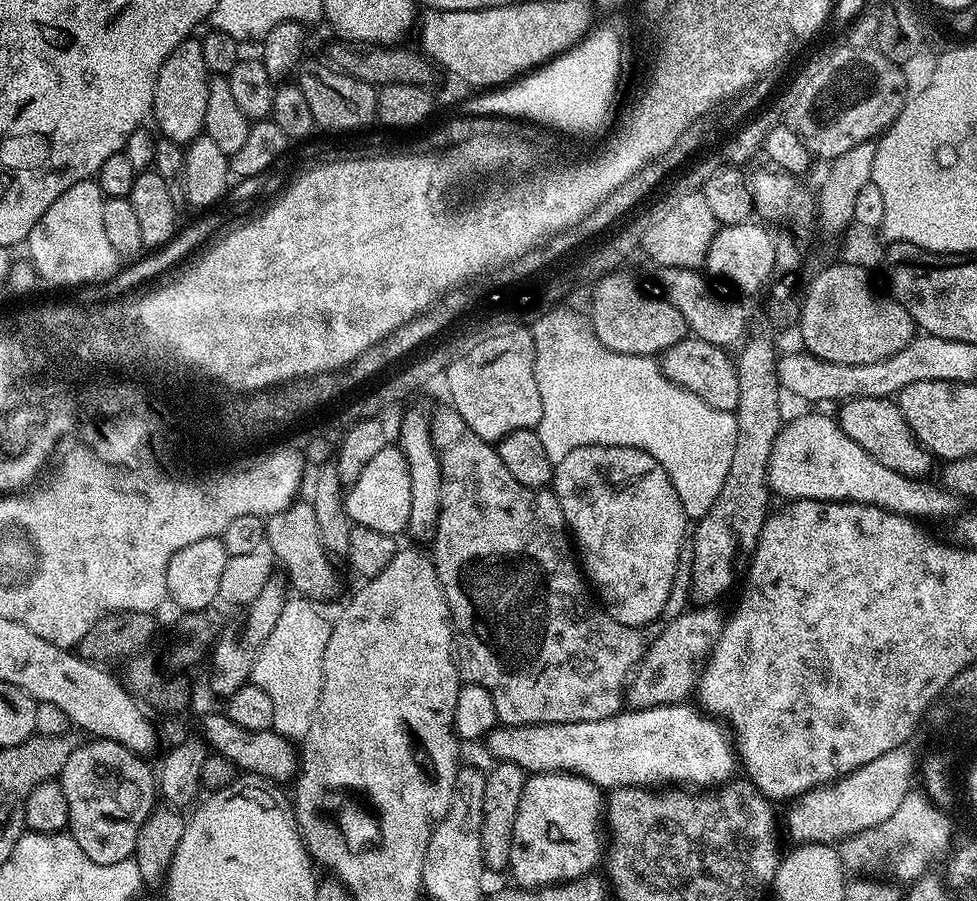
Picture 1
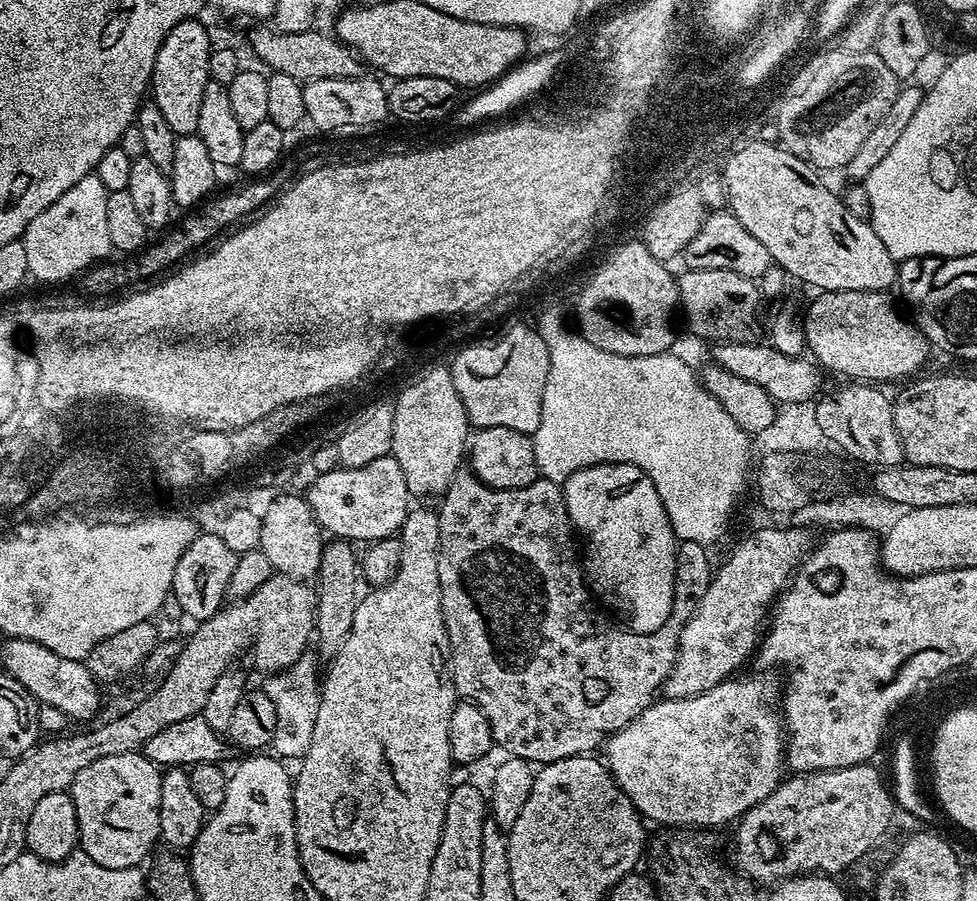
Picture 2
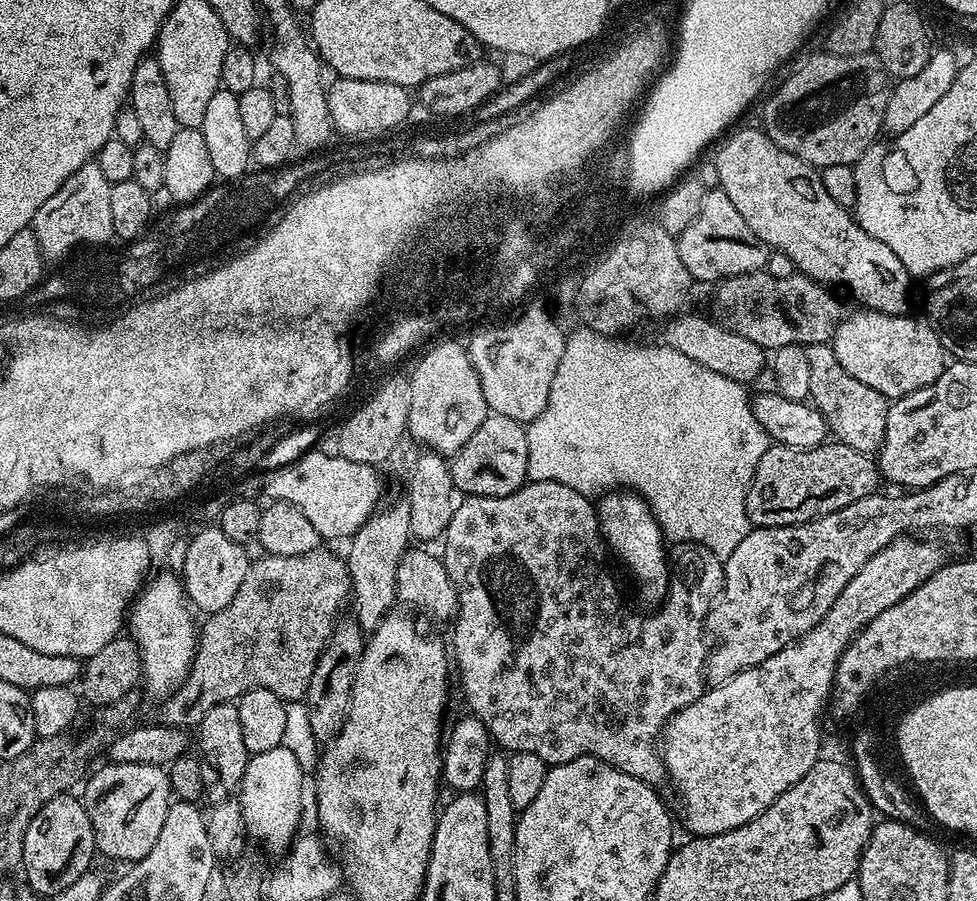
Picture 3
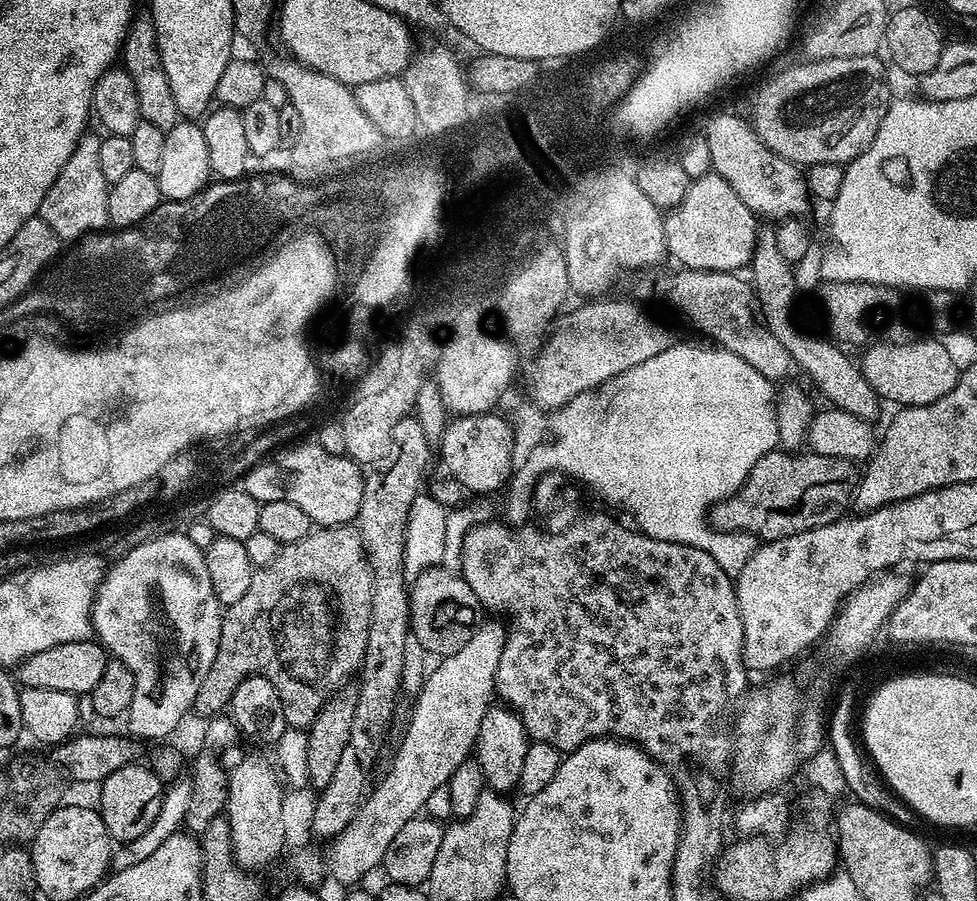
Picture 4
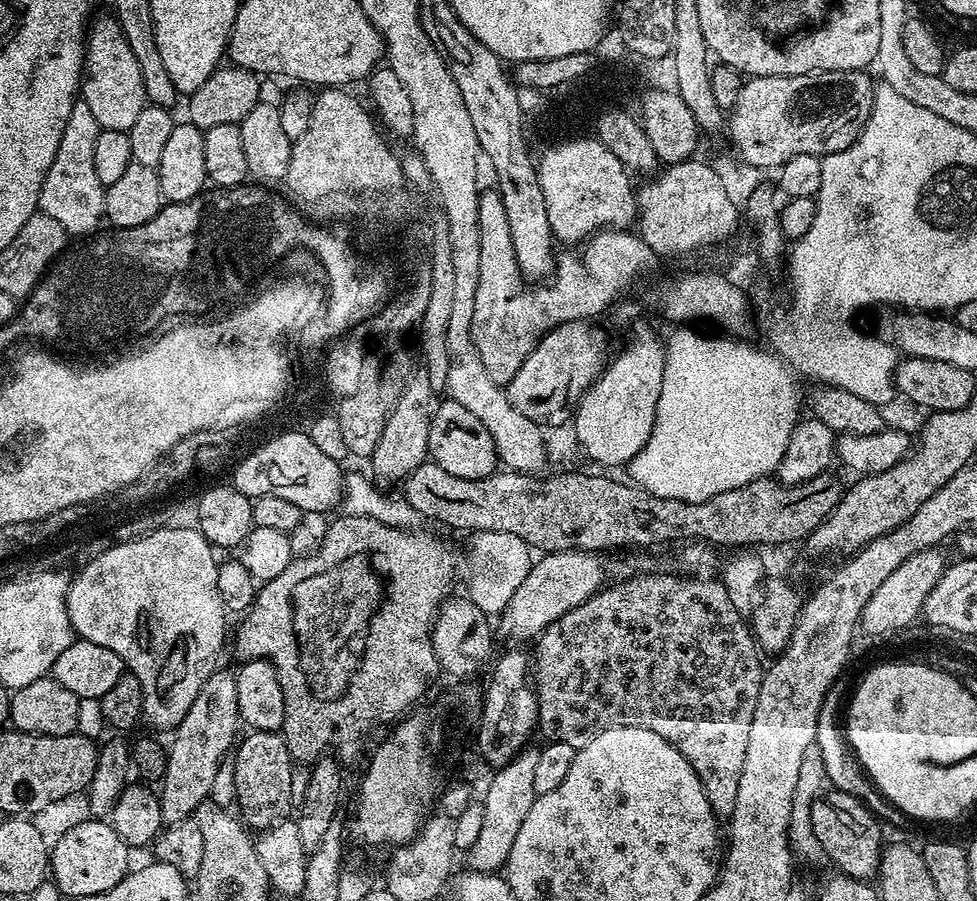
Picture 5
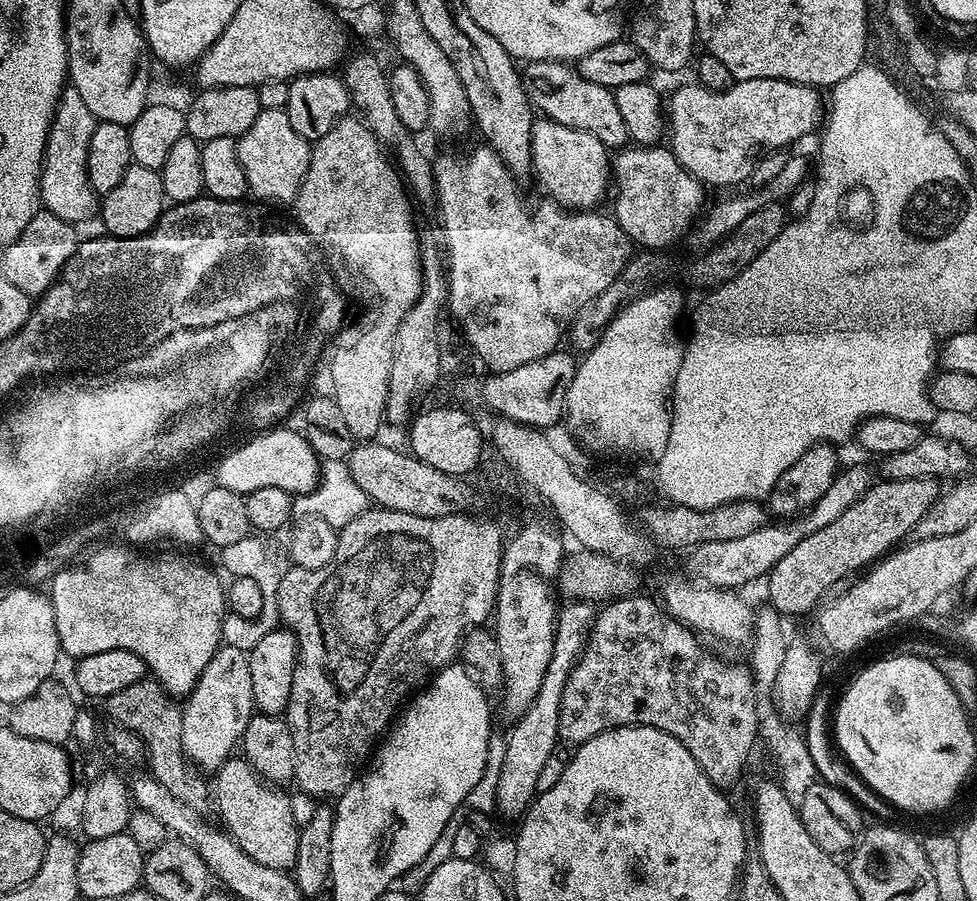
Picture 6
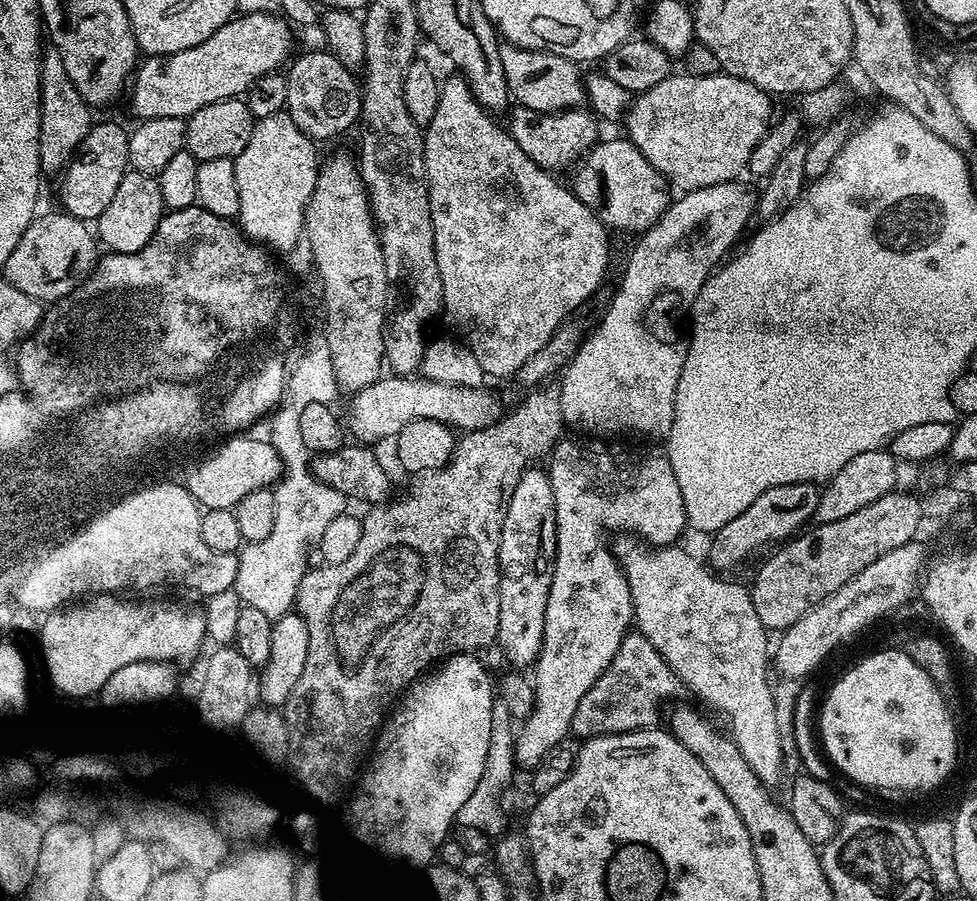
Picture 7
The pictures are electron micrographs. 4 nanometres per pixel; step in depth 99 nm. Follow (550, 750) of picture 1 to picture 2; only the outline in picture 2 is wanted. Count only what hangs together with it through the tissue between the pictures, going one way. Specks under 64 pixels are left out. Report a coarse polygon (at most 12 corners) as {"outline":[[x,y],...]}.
{"outline":[[772,680],[657,699],[603,759],[641,817],[739,821],[782,783]]}

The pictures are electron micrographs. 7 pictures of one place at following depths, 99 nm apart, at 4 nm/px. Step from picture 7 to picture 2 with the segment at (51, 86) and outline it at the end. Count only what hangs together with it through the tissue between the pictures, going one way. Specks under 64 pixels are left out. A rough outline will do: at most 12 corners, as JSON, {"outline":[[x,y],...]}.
{"outline":[[74,182],[25,230],[31,279],[56,284],[109,259],[109,192]]}

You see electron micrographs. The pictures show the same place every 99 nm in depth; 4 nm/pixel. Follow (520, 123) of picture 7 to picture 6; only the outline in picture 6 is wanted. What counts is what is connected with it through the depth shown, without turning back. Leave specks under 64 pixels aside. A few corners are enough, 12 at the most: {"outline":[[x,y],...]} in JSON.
{"outline":[[540,118],[532,166],[547,195],[592,210],[610,192],[594,134]]}

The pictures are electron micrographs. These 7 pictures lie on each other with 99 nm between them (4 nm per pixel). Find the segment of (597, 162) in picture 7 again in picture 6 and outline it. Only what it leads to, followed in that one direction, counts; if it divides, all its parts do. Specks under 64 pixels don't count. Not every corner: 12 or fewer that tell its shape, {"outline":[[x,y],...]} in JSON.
{"outline":[[664,146],[614,156],[616,225],[664,250],[705,207],[705,185]]}

